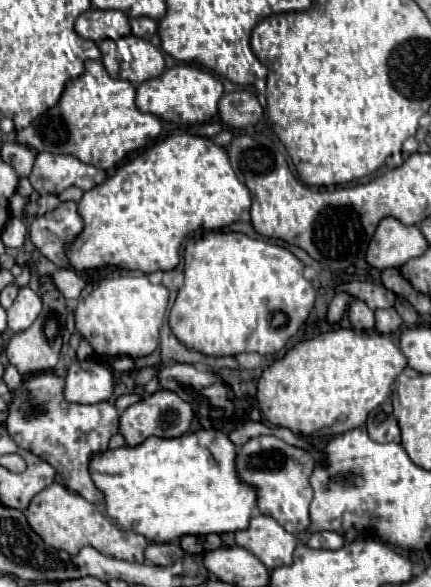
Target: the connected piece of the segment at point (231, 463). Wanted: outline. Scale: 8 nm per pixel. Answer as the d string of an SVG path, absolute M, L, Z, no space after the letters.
M196 430L180 438L146 438L140 446L106 450L90 462L90 474L106 498L106 514L124 530L146 536L150 542L174 542L186 534L208 536L246 530L258 504L258 490L246 484L236 470L236 446L222 430Z

